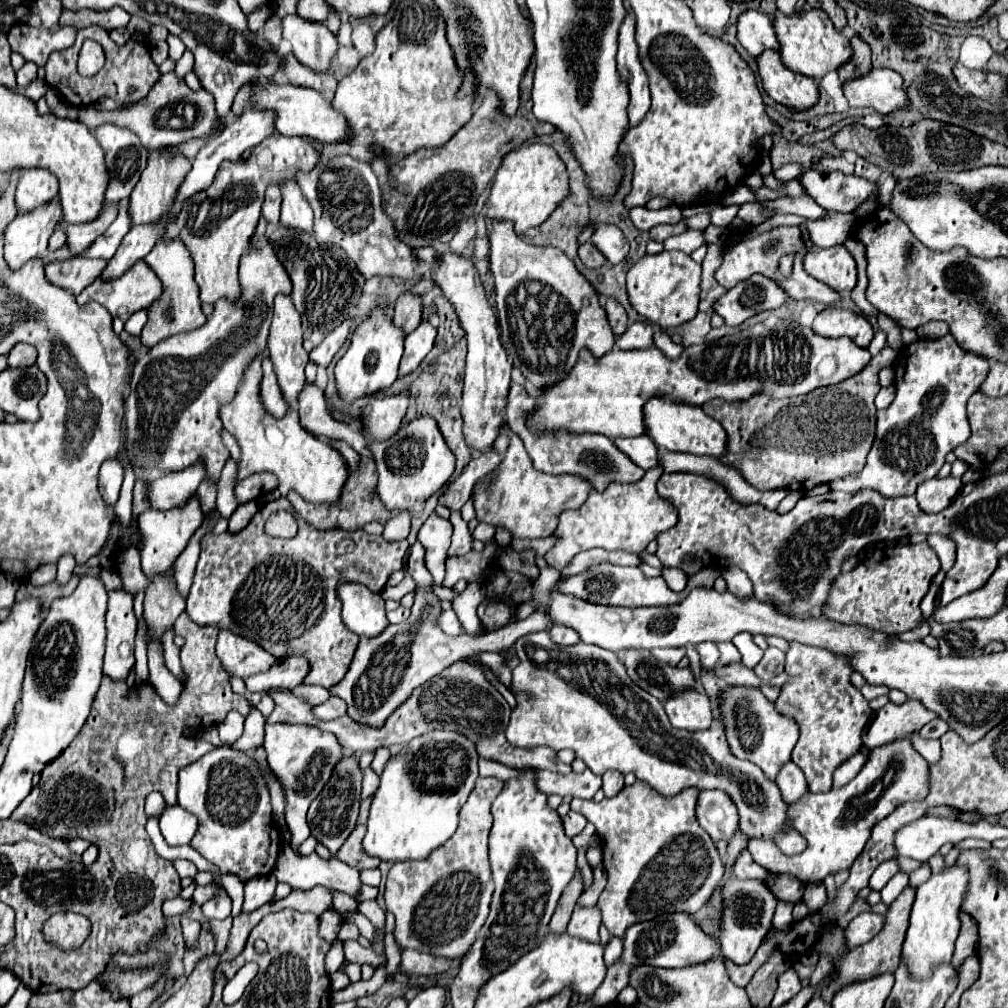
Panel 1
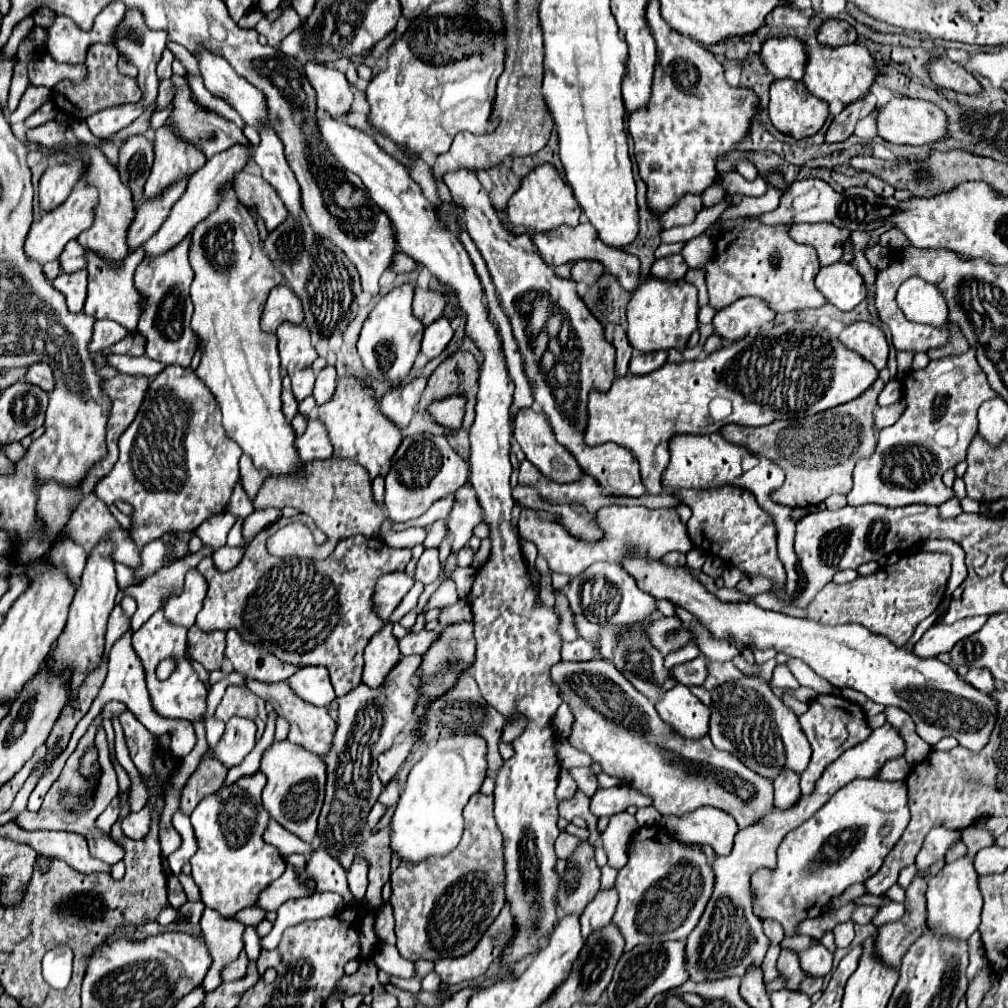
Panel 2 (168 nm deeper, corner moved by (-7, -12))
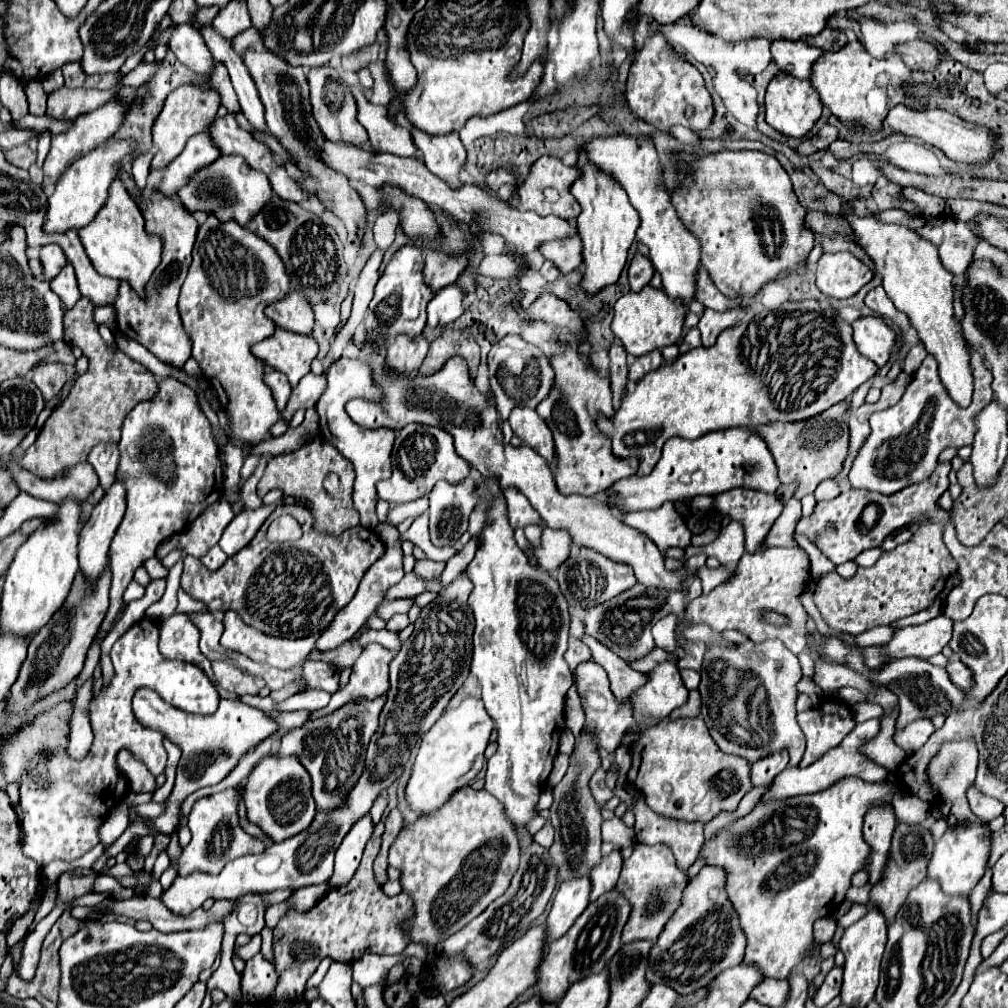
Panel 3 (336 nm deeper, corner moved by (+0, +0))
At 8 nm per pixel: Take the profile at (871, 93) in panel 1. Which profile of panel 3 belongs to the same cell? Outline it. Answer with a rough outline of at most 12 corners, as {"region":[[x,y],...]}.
{"region":[[939,107],[889,111],[883,125],[957,163],[993,155],[989,129]]}

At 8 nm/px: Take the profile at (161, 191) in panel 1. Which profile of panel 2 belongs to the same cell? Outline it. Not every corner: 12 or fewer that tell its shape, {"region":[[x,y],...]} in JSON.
{"region":[[170,125],[156,131],[144,199],[202,169],[206,155]]}

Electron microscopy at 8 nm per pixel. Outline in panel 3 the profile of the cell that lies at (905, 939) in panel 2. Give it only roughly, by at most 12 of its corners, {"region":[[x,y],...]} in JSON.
{"region":[[899,823],[891,861],[871,889],[887,923],[925,879],[931,831]]}

